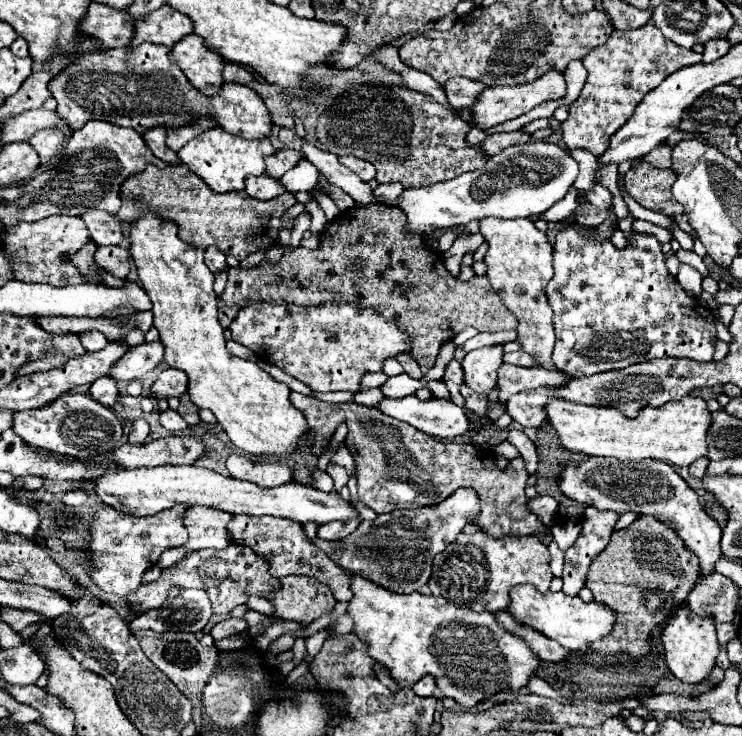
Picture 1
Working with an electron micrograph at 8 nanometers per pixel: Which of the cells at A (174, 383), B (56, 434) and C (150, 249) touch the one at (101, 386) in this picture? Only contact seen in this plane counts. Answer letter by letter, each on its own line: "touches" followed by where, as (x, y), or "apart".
A: apart
B: touches (99, 402)
C: apart

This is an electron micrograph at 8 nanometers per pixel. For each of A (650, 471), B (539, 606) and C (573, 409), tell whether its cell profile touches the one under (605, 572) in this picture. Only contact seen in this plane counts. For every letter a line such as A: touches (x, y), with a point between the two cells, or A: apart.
A: touches (677, 535)
B: touches (614, 623)
C: apart

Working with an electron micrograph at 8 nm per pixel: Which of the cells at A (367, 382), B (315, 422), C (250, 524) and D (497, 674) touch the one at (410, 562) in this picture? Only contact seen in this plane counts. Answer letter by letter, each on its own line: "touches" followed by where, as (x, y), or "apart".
A: apart
B: touches (451, 494)
C: touches (329, 557)
D: touches (382, 586)

